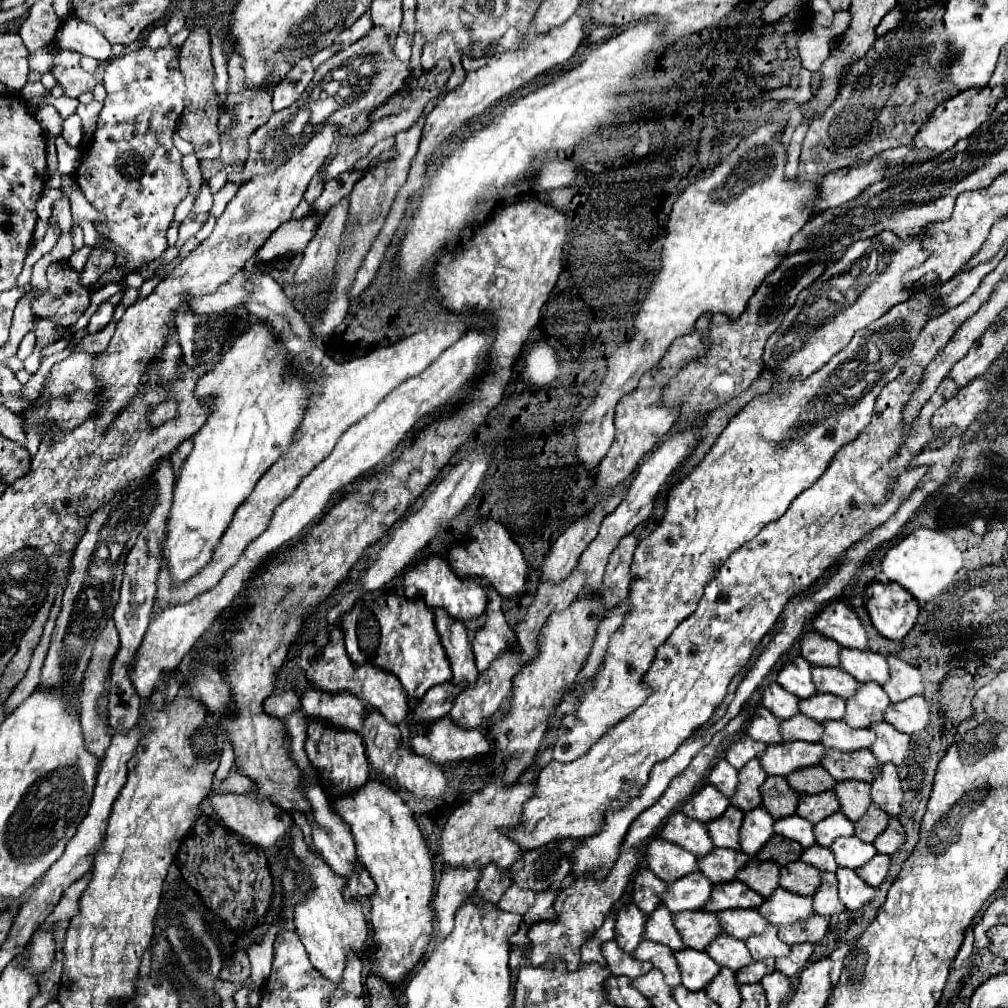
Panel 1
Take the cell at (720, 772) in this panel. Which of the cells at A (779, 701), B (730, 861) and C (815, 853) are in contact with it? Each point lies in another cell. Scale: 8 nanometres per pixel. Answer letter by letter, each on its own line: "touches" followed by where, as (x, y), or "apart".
A: apart
B: apart
C: apart

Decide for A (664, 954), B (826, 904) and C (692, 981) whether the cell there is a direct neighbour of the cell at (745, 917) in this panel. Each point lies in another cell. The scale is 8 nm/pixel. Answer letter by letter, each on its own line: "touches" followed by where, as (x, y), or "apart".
A: apart
B: apart
C: apart

